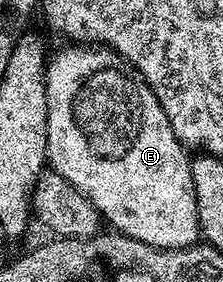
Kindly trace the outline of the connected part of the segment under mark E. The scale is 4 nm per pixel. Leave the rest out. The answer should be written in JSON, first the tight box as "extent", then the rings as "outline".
{"extent":[48,45,201,247],"outline":[[[64,45],[60,52],[53,54],[48,60],[48,163],[51,170],[57,171],[80,195],[85,195],[99,209],[101,216],[113,223],[115,230],[121,235],[129,235],[132,239],[142,241],[151,247],[190,247],[201,238],[200,218],[198,217],[198,201],[194,193],[194,177],[192,176],[192,159],[189,148],[178,141],[174,129],[170,125],[170,117],[166,117],[166,109],[154,97],[154,89],[134,69],[129,59],[124,58],[111,47],[103,45]]]}

